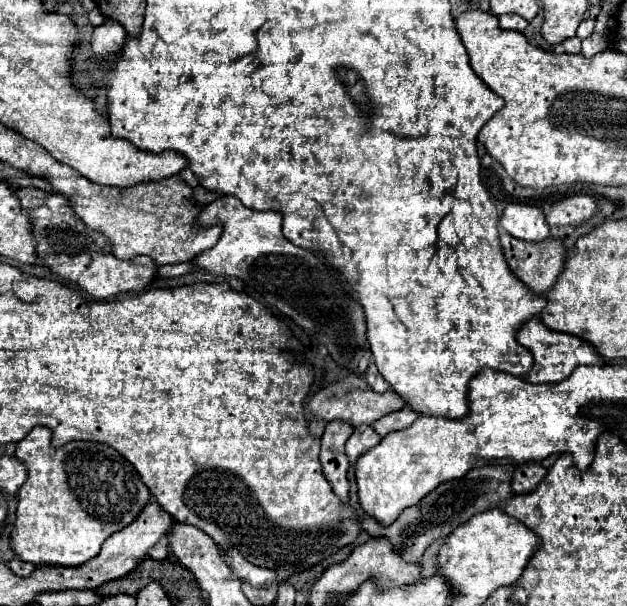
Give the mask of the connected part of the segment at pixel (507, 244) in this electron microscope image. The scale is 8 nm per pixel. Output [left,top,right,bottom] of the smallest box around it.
[501,233,565,293]

